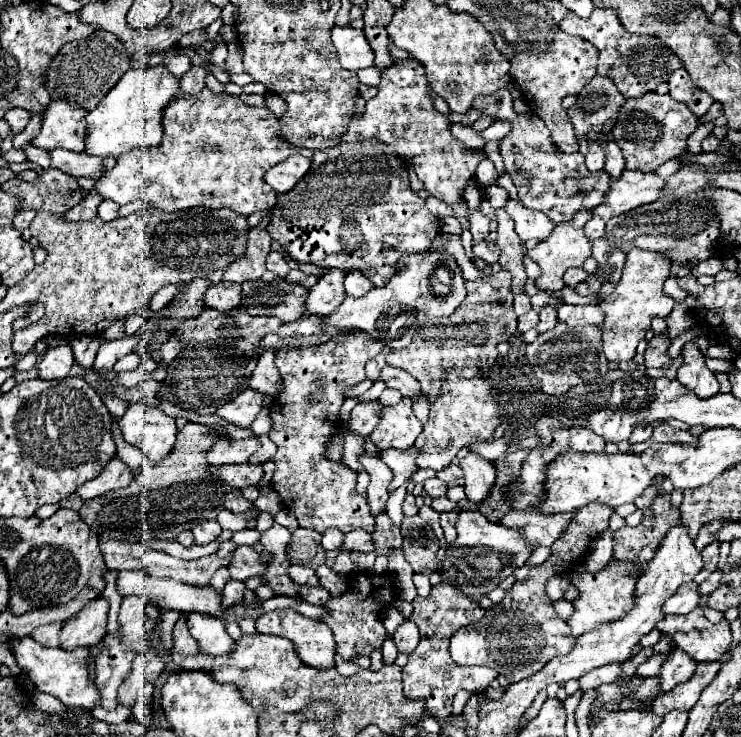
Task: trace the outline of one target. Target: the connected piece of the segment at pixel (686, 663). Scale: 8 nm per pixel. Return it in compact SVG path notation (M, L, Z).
M674 649L664 661L664 677L660 675L662 691L670 691L672 687L688 681L688 677L692 677L692 673L696 671L696 665L698 663L692 661L688 653L684 653L682 649Z

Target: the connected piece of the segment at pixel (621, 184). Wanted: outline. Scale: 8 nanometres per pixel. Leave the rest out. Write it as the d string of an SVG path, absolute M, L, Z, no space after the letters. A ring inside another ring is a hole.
M624 169L618 179L612 181L604 201L592 209L592 219L586 223L586 237L590 241L604 235L604 225L608 219L628 213L634 207L652 203L660 197L664 181L656 179L652 173L628 171Z

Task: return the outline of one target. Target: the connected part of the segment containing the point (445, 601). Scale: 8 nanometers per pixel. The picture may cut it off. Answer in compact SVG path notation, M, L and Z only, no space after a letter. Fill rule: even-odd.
M438 583L436 587L432 587L428 597L416 597L412 605L414 605L414 613L410 619L418 625L422 637L418 647L410 653L408 663L402 667L404 695L408 699L418 699L418 697L426 699L426 709L434 717L448 717L452 713L452 699L456 691L468 689L470 693L480 695L498 677L498 673L490 667L462 667L454 663L448 651L450 637L460 627L478 623L486 611L476 601L462 595L458 589L454 589L448 583Z

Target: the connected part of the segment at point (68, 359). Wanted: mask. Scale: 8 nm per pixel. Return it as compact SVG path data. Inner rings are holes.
M70 343L48 347L40 361L40 379L64 379L74 365Z

